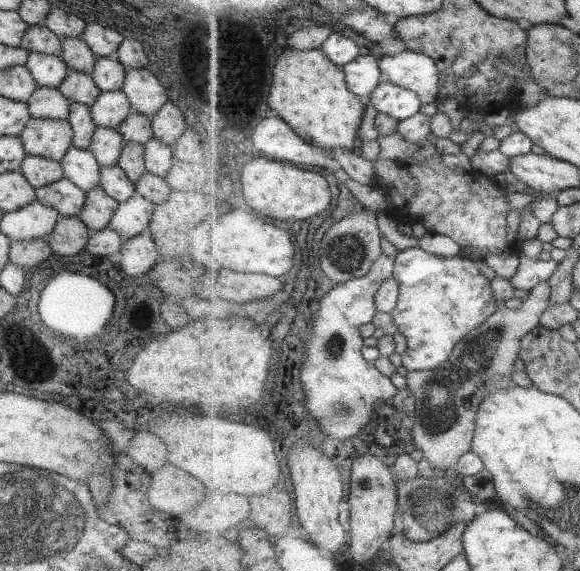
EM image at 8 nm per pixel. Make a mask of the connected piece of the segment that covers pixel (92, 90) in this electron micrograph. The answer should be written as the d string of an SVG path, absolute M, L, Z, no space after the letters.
M68 70L66 78L57 86L60 94L69 102L78 102L92 106L99 95L99 88L92 77L85 72Z

